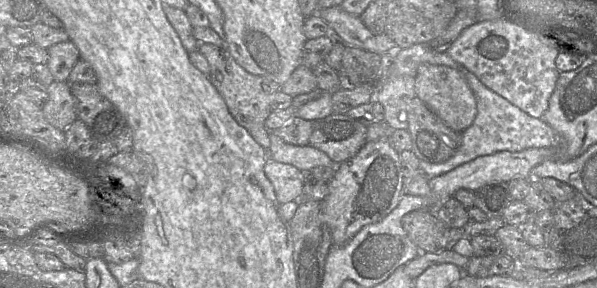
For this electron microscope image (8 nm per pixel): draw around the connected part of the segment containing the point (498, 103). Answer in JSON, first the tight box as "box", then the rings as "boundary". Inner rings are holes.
{"box":[420,53,559,179],"boundary":[[[424,53],[421,63],[444,65],[458,70],[471,88],[477,103],[477,115],[472,125],[462,132],[461,144],[456,154],[444,163],[421,161],[420,171],[429,179],[447,173],[456,167],[480,156],[495,154],[500,151],[520,152],[530,148],[545,148],[559,143],[558,133],[542,118],[534,118],[487,88],[471,71],[448,56]]]}

